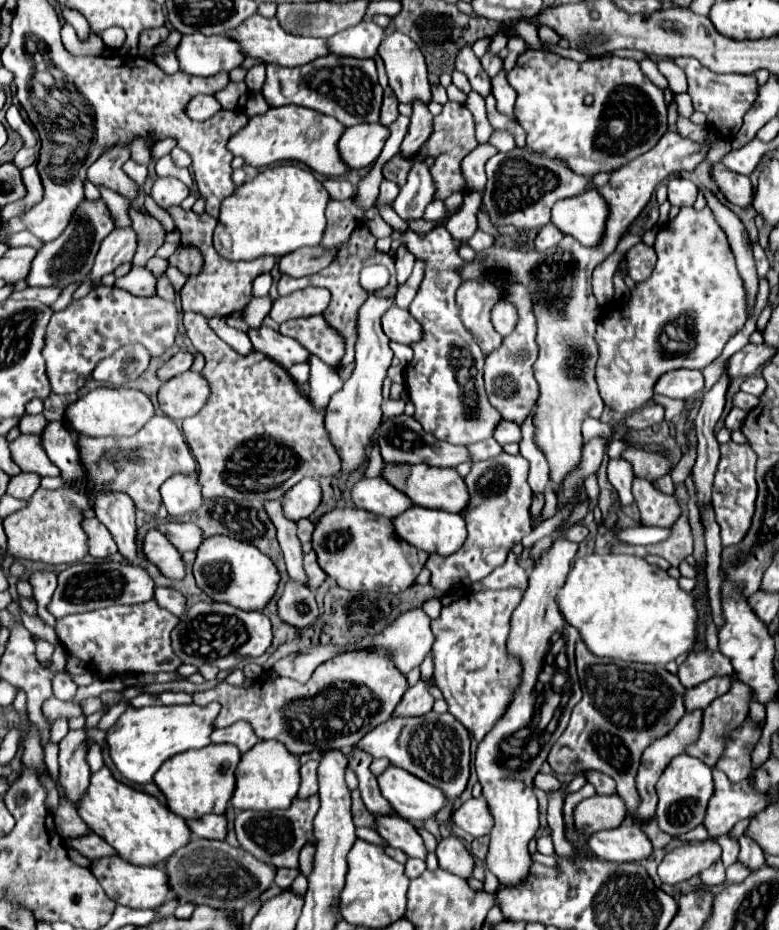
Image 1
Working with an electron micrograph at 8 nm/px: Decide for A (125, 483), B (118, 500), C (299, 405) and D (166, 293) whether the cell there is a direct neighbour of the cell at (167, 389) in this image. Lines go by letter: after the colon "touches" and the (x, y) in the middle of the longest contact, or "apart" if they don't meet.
A: touches (170, 418)
B: apart
C: touches (206, 402)
D: apart

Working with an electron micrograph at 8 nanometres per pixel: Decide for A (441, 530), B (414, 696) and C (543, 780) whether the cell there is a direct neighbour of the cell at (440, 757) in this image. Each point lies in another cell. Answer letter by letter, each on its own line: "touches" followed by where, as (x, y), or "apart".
A: apart
B: touches (412, 716)
C: apart

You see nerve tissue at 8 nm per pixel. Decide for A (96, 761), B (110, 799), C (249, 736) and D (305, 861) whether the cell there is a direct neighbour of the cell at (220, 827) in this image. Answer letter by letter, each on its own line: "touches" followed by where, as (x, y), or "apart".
A: apart
B: touches (189, 827)
C: apart
D: apart

